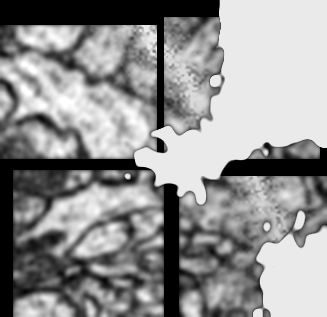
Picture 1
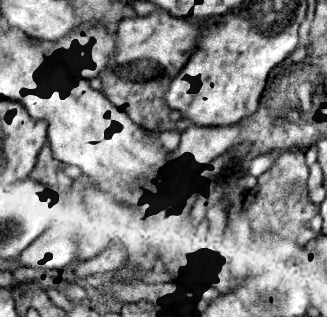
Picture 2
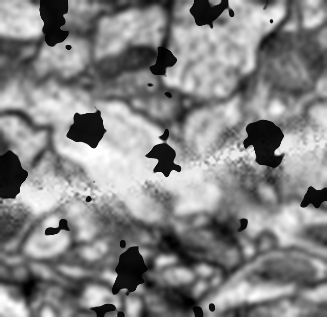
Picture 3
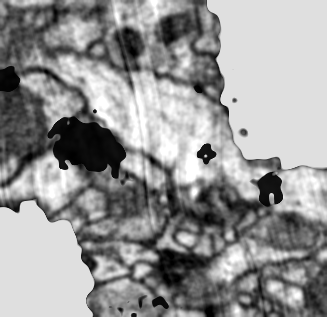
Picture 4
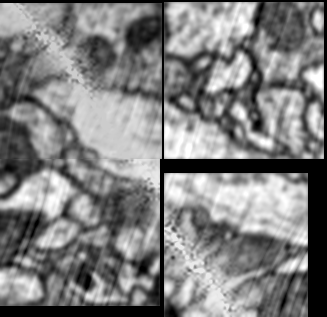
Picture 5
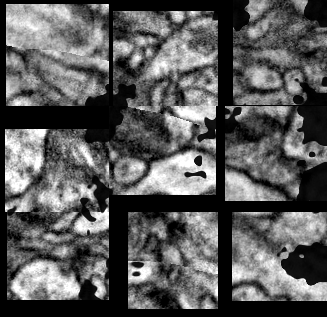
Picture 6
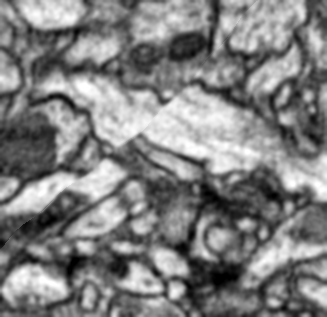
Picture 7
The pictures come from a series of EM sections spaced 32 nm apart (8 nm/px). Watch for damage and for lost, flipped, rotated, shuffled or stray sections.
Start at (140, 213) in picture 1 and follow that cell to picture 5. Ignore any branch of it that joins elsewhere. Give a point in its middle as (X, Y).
(83, 207)

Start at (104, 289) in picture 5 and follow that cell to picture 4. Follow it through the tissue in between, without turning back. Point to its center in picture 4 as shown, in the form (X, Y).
(97, 268)

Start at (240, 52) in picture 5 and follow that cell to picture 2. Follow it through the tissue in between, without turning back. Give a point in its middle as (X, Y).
(199, 145)

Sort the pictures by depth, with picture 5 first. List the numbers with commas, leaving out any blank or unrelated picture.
5, 4, 7, 3, 6, 2, 1

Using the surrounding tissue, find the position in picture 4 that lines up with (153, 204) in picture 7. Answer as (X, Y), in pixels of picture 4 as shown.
(116, 213)

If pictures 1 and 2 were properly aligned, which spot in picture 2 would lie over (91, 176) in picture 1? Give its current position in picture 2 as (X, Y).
(28, 173)

